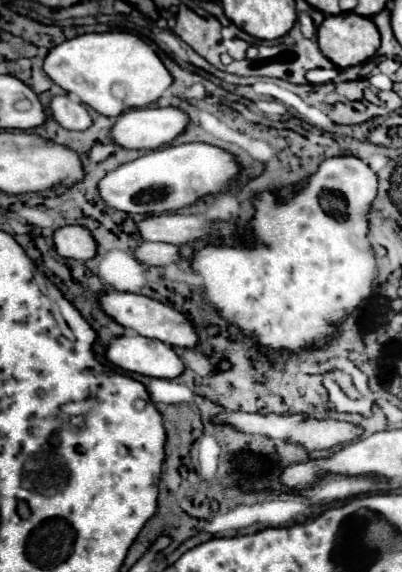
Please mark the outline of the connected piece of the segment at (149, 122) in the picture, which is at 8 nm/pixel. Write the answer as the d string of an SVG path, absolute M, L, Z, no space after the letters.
M144 107L126 111L112 127L112 137L124 149L154 151L186 131L190 117L178 107Z

